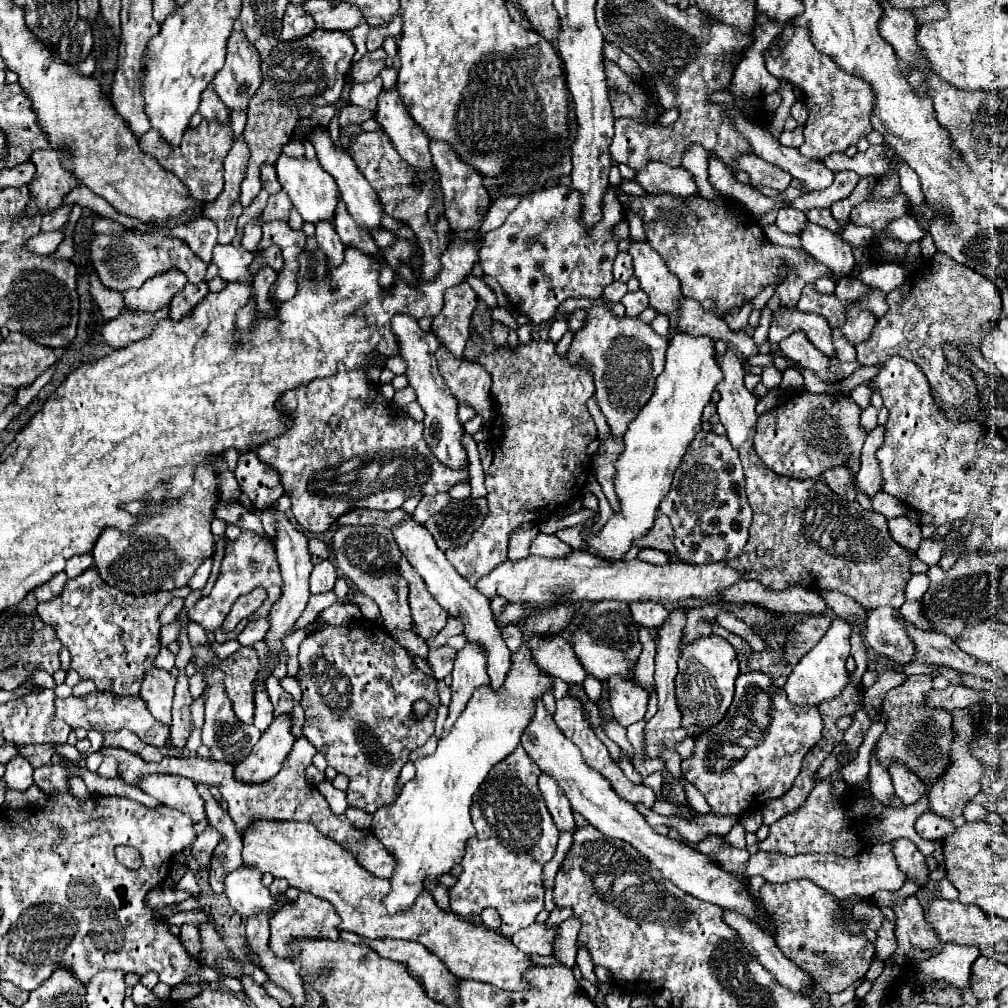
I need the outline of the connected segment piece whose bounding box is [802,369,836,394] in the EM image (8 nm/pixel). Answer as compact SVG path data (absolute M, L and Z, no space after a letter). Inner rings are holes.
M803 369L802 374L804 377L804 389L811 394L821 394L826 391L826 387L836 386L822 382L813 371L808 369Z

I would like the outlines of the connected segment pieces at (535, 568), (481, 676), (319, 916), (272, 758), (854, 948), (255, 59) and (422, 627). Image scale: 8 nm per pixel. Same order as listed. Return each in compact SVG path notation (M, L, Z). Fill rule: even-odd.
M571 551L559 559L547 557L533 557L529 555L523 561L505 561L495 567L489 575L479 579L477 589L487 597L493 599L503 595L509 603L523 601L527 605L543 605L549 603L551 597L545 595L547 591L555 591L559 597L567 595L573 601L683 601L687 597L699 599L715 599L721 589L731 587L743 575L729 567L727 563L713 563L713 565L689 565L681 561L669 561L667 565L651 565L641 559L633 561L603 561L589 551Z
M467 643L461 651L457 651L455 669L451 675L453 675L453 685L451 685L453 699L449 705L449 717L445 721L443 735L447 735L449 727L453 727L453 723L469 703L473 691L477 687L489 685L489 675L485 669L485 653L481 651L481 647L477 647L475 643Z
M299 893L293 903L287 903L271 917L271 935L269 935L269 949L279 959L289 959L289 939L339 939L339 915L335 913L333 905L309 895Z
M275 717L271 727L261 735L257 745L253 747L251 755L245 757L235 767L235 777L241 783L257 785L269 781L281 769L281 763L289 755L295 739L289 731L291 717Z
M809 879L791 881L785 885L767 881L759 889L759 897L775 923L777 947L787 959L793 959L797 967L809 971L813 981L821 985L823 991L829 995L841 993L865 977L875 953L873 939L877 937L877 929L883 921L883 913L873 901L859 901L853 907L843 907L829 891L823 891ZM849 921L865 921L867 925L859 933L851 933L847 931Z
M231 33L227 59L211 81L211 87L231 111L247 111L249 99L261 85L261 67L257 49L245 39L245 33Z
M401 557L401 561L399 561L399 573L409 583L408 603L417 633L427 641L445 627L447 611L443 607L439 607L439 603L427 591L421 575L417 575L417 571L409 565L409 561L405 557Z

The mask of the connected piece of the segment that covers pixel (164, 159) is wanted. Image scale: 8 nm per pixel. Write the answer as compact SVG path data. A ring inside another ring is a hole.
M201 121L199 127L189 127L183 133L183 141L177 147L169 147L169 143L163 143L159 135L143 135L139 139L139 147L145 151L147 143L153 143L153 157L165 167L165 171L171 171L181 179L189 191L189 197L197 203L209 203L223 191L223 159L229 153L233 139L235 135L229 123L225 125L217 121ZM161 149L165 151L161 153Z

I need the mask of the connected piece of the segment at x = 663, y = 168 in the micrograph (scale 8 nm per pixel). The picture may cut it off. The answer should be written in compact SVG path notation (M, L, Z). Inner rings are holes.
M649 163L645 169L637 173L637 183L651 195L657 193L671 193L677 195L679 199L689 199L693 195L699 195L699 189L693 181L693 175L679 167L667 167L665 163Z

